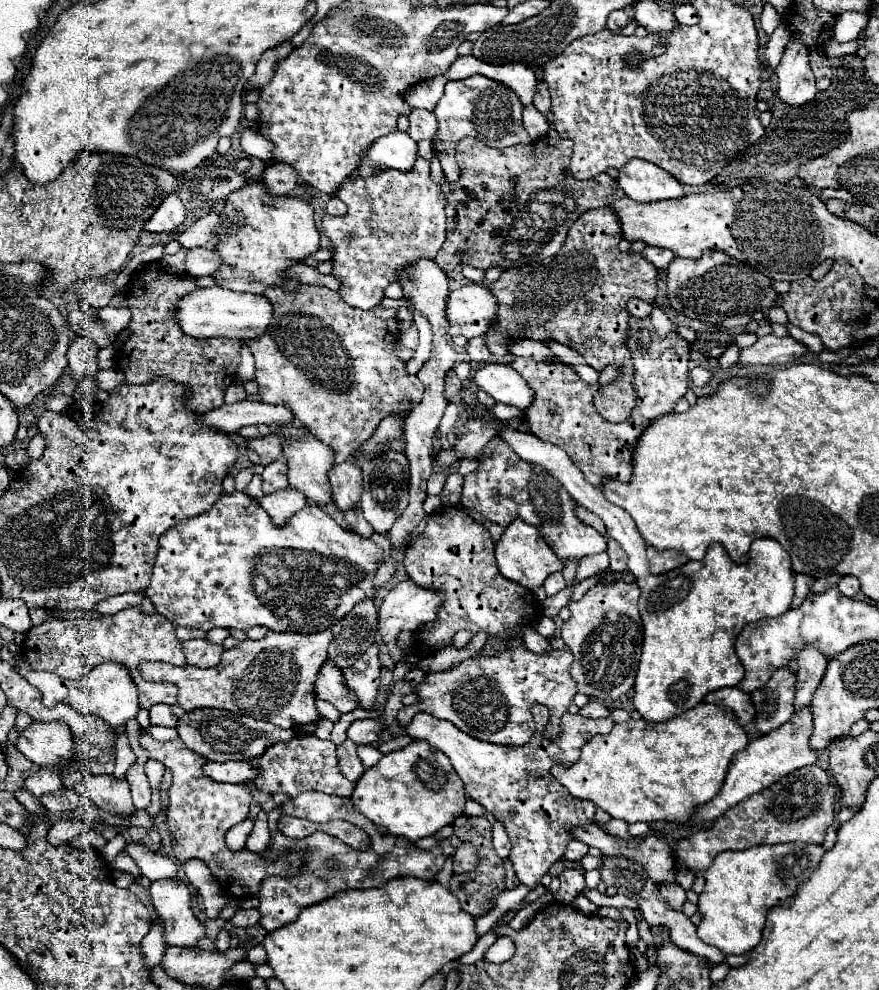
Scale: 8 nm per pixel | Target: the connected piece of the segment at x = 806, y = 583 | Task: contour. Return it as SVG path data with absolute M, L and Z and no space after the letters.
M795 574L795 596L793 596L791 608L797 608L803 602L803 598L811 592L813 582L815 580L811 576L807 576L807 574Z

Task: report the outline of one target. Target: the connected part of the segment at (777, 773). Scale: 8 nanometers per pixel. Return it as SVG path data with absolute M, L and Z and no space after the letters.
M801 710L797 716L793 716L787 724L779 726L777 730L755 738L753 742L747 744L747 748L739 750L727 770L727 780L721 788L721 792L709 800L707 804L695 808L693 816L689 822L685 822L685 826L697 826L709 820L717 820L719 816L723 816L723 812L727 812L729 808L733 808L735 804L747 800L751 794L757 794L765 788L769 788L771 784L775 784L779 778L787 776L793 770L799 770L803 766L811 766L817 760L815 750L809 748L809 736L813 730L813 720L811 720L811 712L809 710Z

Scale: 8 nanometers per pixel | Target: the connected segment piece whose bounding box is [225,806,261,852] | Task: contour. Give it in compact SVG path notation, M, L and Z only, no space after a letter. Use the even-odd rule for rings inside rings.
M251 806L249 816L247 816L243 822L239 822L237 826L233 826L231 830L227 830L227 834L225 834L225 844L227 844L227 848L229 848L231 852L243 850L243 846L245 846L249 834L251 834L251 830L253 830L253 824L255 824L255 818L257 818L259 810L261 810L261 806Z

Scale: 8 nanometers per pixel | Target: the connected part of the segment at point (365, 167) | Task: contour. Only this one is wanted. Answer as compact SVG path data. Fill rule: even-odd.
M391 132L387 136L381 136L363 152L363 160L357 168L357 174L361 178L375 176L375 172L381 166L395 168L395 170L411 170L417 156L417 144L411 140L407 132Z

